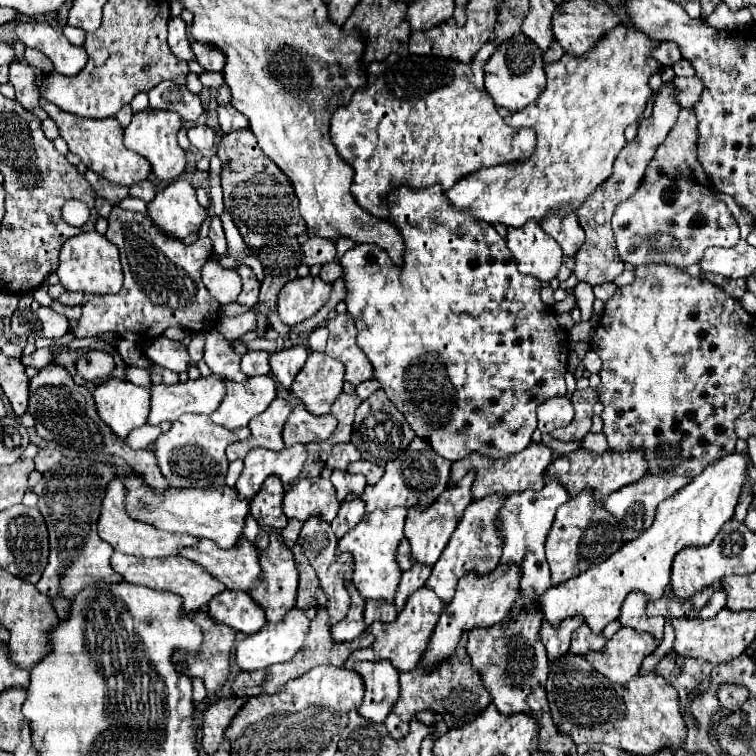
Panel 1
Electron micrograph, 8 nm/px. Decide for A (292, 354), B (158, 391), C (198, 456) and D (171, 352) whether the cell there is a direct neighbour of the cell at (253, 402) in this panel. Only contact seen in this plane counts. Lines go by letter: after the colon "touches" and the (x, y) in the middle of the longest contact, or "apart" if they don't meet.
A: touches (274, 378)
B: touches (223, 397)
C: touches (225, 426)
D: apart

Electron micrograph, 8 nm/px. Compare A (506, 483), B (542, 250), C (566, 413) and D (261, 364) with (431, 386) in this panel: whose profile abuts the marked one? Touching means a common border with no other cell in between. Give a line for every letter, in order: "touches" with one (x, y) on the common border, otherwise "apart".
A: touches (491, 457)
B: touches (516, 264)
C: touches (543, 402)
D: apart

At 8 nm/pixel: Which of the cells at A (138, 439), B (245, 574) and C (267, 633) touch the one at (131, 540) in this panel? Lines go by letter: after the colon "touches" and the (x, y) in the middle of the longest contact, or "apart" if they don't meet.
A: apart
B: touches (187, 547)
C: apart

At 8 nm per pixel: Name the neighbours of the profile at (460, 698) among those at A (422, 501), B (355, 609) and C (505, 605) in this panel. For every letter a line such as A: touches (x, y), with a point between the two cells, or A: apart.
A: apart
B: apart
C: touches (444, 660)

